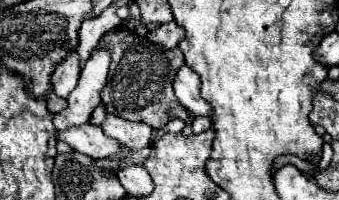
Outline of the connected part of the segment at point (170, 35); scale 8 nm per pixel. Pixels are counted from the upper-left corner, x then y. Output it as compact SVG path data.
M166 22L148 34L148 40L160 44L162 48L176 48L184 38L184 30L176 22Z

